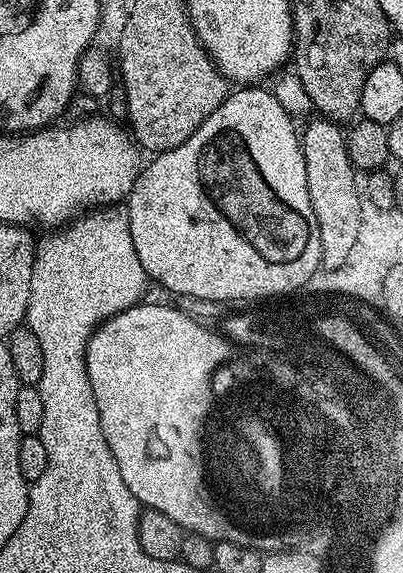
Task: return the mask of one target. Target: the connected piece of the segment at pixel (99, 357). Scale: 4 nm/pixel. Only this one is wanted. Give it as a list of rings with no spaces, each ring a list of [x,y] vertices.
[[[132,305],[127,311],[117,313],[107,319],[91,335],[85,348],[85,366],[87,379],[91,379],[91,391],[99,407],[99,423],[103,427],[103,439],[119,463],[119,475],[127,483],[131,495],[145,509],[160,511],[168,515],[173,522],[186,533],[203,535],[208,541],[230,541],[239,543],[239,547],[251,547],[260,553],[278,553],[274,541],[256,541],[254,537],[245,537],[237,533],[229,521],[217,517],[205,497],[201,497],[201,461],[197,461],[197,425],[201,425],[201,412],[205,401],[209,401],[209,392],[205,381],[212,381],[209,369],[218,369],[226,364],[228,354],[225,342],[197,329],[193,322],[188,323],[186,314],[169,305]]]

